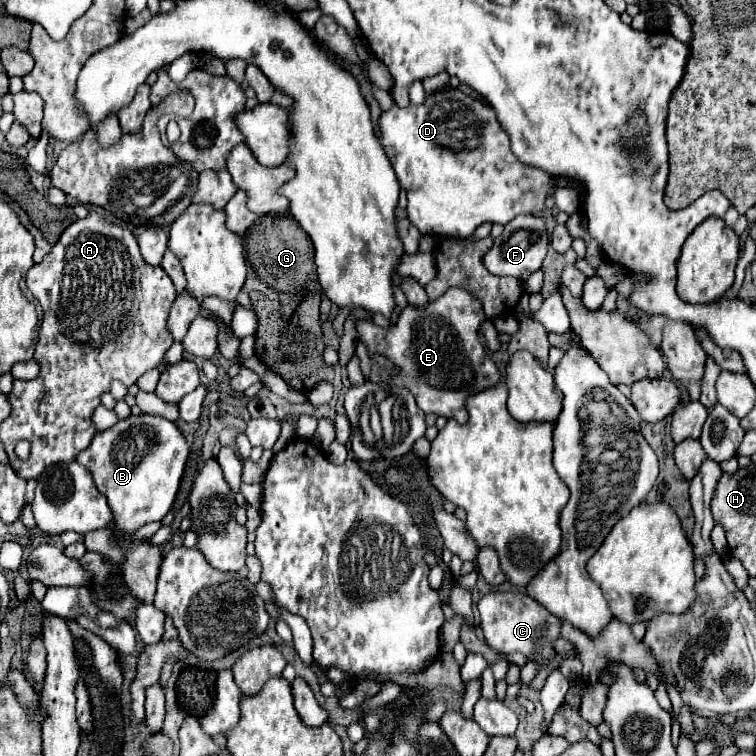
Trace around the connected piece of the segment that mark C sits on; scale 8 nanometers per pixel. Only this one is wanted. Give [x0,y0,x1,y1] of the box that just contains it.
[477,591,559,665]

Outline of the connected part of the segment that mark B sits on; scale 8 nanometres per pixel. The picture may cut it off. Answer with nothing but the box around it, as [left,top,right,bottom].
[77,413,189,533]

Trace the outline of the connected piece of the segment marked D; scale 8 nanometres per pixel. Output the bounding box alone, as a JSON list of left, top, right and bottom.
[377,87,555,239]

